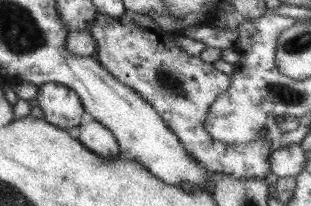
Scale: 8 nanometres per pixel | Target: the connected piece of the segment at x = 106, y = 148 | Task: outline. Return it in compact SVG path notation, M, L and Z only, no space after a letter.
M96 120L83 122L79 126L79 138L77 140L101 157L115 159L115 157L120 156L119 145L115 136Z

